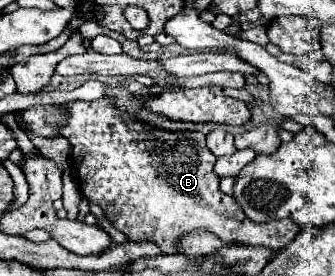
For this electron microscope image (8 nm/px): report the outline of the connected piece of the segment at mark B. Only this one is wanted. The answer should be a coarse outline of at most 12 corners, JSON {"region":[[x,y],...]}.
{"region":[[110,97],[60,133],[80,191],[130,241],[206,229],[284,249],[220,191],[202,133],[150,129]]}

